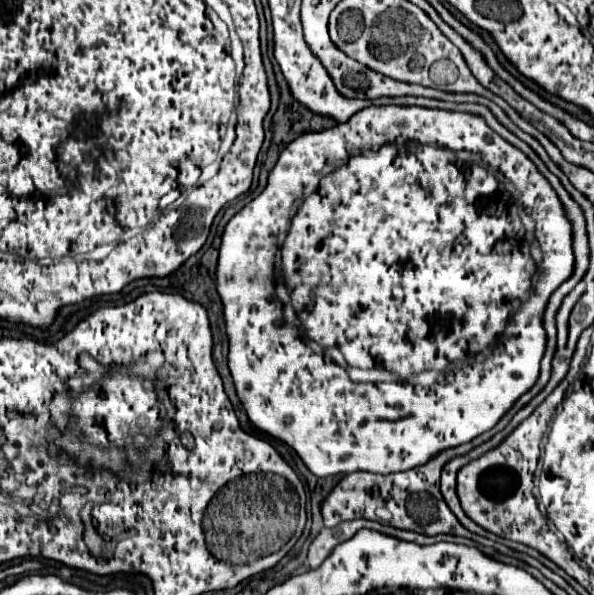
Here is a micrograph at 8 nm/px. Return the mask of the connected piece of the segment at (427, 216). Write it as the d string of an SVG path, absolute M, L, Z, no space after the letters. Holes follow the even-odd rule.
M386 105L386 107L368 107L368 109L364 109L364 111L358 111L358 113L356 113L356 115L352 115L352 119L350 119L350 121L348 121L348 123L340 123L340 125L336 125L336 127L332 127L332 129L326 129L326 131L320 131L320 133L308 133L308 135L302 135L302 139L308 139L308 143L296 143L296 141L292 141L292 143L289 143L289 144L288 144L288 145L287 145L287 147L286 147L286 148L285 148L285 149L284 149L284 150L283 150L283 151L282 151L282 152L281 152L281 154L280 154L280 156L279 156L279 159L278 159L278 161L277 161L277 163L276 163L276 165L275 165L275 166L274 166L274 168L273 168L273 169L272 169L272 170L271 170L271 172L270 172L270 179L268 179L268 181L267 181L267 185L266 185L266 187L264 187L264 191L262 191L262 193L260 193L260 195L258 195L258 197L256 197L256 199L254 199L254 201L250 201L250 203L248 203L248 205L246 205L246 207L244 207L244 209L242 209L242 211L240 211L240 213L236 213L236 215L234 215L234 217L232 217L232 219L230 219L230 223L228 223L228 225L226 225L226 231L224 231L224 235L222 235L222 245L220 245L220 259L218 259L218 271L216 271L216 289L218 289L218 293L220 293L220 297L222 297L222 303L224 303L224 317L226 317L226 331L228 331L228 341L230 341L230 353L228 353L228 367L230 367L230 369L232 369L232 377L234 377L234 385L236 385L236 393L238 393L238 399L240 399L240 401L242 401L242 405L244 405L244 409L246 409L246 413L248 413L248 419L250 419L250 421L252 421L252 423L254 423L254 425L256 425L256 427L258 427L258 429L262 429L262 431L266 431L266 433L268 433L268 435L272 435L272 437L276 437L276 439L280 439L280 441L284 441L284 443L288 443L288 445L290 445L290 447L292 447L292 449L294 449L294 451L296 451L296 453L298 453L298 455L300 455L300 457L302 457L302 461L304 461L304 463L306 463L306 467L308 467L308 469L310 469L310 471L312 471L312 473L314 473L314 475L318 475L318 477L328 477L328 475L338 475L338 473L354 473L354 471L370 471L370 473L380 473L380 475L388 475L388 473L398 473L398 471L408 471L408 469L412 469L412 467L418 467L418 465L424 465L424 463L426 463L426 461L428 461L428 459L430 459L430 457L434 457L434 455L436 455L436 453L440 453L440 451L442 451L442 449L450 449L450 447L456 447L456 445L462 445L462 443L468 443L468 441L472 441L472 439L474 439L474 437L478 437L478 435L480 435L480 433L484 433L484 431L488 431L488 429L492 429L492 427L494 427L494 425L496 425L496 423L498 423L498 421L500 421L500 417L502 417L502 415L504 415L504 413L506 413L506 411L508 411L508 409L510 409L510 407L512 407L512 403L514 403L514 401L516 401L516 399L518 399L518 397L520 397L520 395L524 395L524 393L526 393L526 391L528 391L528 389L530 389L530 387L532 387L532 385L534 385L534 383L536 383L536 379L538 379L538 371L540 371L540 359L542 359L542 355L544 355L544 349L546 349L546 335L544 335L544 329L542 329L542 317L543 317L543 314L542 314L542 313L544 313L544 309L545 309L545 308L546 308L546 305L547 305L547 303L548 303L548 299L550 299L550 295L552 295L552 291L554 291L554 289L558 289L558 287L560 287L560 285L562 285L562 283L564 283L564 281L566 281L566 279L568 279L568 277L570 277L570 263L574 263L574 257L572 257L572 225L570 225L570 223L568 223L568 219L566 219L566 217L564 217L564 209L562 209L562 203L560 203L560 201L558 201L558 197L556 197L556 193L554 193L554 189L552 189L552 187L550 187L550 183L548 183L548 181L546 181L546 179L544 179L544 177L542 177L542 175L540 175L540 173L538 173L538 169L536 169L536 165L534 165L534 163L532 163L532 161L530 161L530 159L528 159L528 157L526 157L526 155L524 155L524 153L522 153L522 151L518 151L518 149L516 149L516 147L512 147L512 145L510 145L510 143L508 143L508 141L504 141L504 139L502 139L502 137L500 137L500 135L496 135L496 133L494 133L494 131L492 131L492 129L490 129L490 127L488 127L488 125L486 125L486 123L484 123L484 119L482 119L482 117L478 117L478 115L466 115L466 113L454 113L454 111L440 111L440 109L424 109L424 107L396 107L396 105ZM360 147L378 147L378 149L374 149L374 151L360 151ZM456 151L472 151L472 155L477 155L477 156L480 156L480 157L481 157L481 158L482 158L482 161L483 161L483 163L482 163L482 165L484 165L484 166L487 166L487 167L488 167L488 169L489 169L489 170L491 170L491 171L488 171L488 169L486 169L486 167L480 167L480 169L476 169L476 167L474 167L474 165L472 165L472 163L462 163L462 161L460 161L460 159L458 159L458 155L456 155ZM339 163L342 163L342 167L338 167L338 169L336 169L336 171L334 171L334 173L330 173L330 177L326 177L326 179L322 179L322 185L320 185L320 178L317 178L317 180L313 180L313 179L314 179L314 178L312 178L312 179L310 179L310 177L314 177L314 175L316 175L316 174L319 174L319 173L322 173L322 172L325 172L325 171L327 171L327 170L328 170L328 169L330 169L330 168L331 168L331 169L334 169L334 168L335 168L335 167L337 167L337 166L336 166L336 165L338 165L338 164L339 164ZM492 171L500 171L500 173L498 173L498 176L496 176L496 177L498 177L498 178L497 178L497 180L498 180L498 182L499 182L499 183L500 183L500 184L502 184L502 183L503 183L503 184L504 184L504 186L505 186L505 191L506 191L506 192L507 192L507 190L506 190L506 189L507 189L507 188L508 188L508 190L509 190L509 191L508 191L508 193L507 193L507 194L508 194L508 195L509 195L509 197L510 197L510 199L511 199L511 198L512 198L512 199L516 199L516 200L515 200L515 202L516 202L516 203L517 203L517 204L518 204L518 205L519 205L519 206L520 206L520 207L526 207L526 208L527 208L527 209L528 209L528 211L529 211L529 213L530 213L530 216L531 216L531 217L532 217L532 218L534 218L534 219L535 219L535 221L536 221L536 228L535 228L535 230L534 230L534 231L533 231L533 233L534 233L534 240L533 240L533 242L532 242L532 245L533 245L533 246L536 246L536 247L538 247L538 249L542 249L542 255L543 255L543 261L542 261L542 263L540 263L540 265L537 265L537 266L536 266L536 269L534 269L534 261L532 261L532 259L530 259L530 253L528 253L528 247L526 247L526 243L524 243L524 233L526 233L526 231L524 231L524 225L522 225L522 221L520 221L520 217L518 217L518 211L516 211L516 207L514 207L514 203L512 203L512 201L510 201L510 199L508 199L508 197L506 197L506 195L504 195L504 193L500 193L500 187L498 187L498 183L496 183L496 179L494 179L494 173L492 173ZM304 193L309 193L309 194L311 194L311 193L312 193L312 195L306 195L306 199L304 199L304 205L302 205L302 207L300 207L300 209L298 209L298 213L296 213L296 215L294 215L294 217L292 217L292 211L296 211L296 203L298 203L298 201L300 201L300 200L301 200L301 199L302 199L302 198L303 198L303 196L304 196ZM282 231L288 231L288 235L286 235L286 241L284 241L284 245L282 245L282 273L284 273L284 277L286 277L286 287L288 287L288 291L290 291L290 297L292 297L292 303L294 303L294 309L296 309L296 313L298 313L298 317L300 317L300 321L302 321L302 327L304 327L304 331L308 331L308 339L312 339L312 341L316 341L316 343L318 343L318 345L322 345L322 347L330 347L330 345L338 345L338 347L340 347L340 349L342 349L342 353L344 353L344 357L346 357L346 361L348 361L348 359L356 359L356 363L350 363L350 365L356 365L356 367L364 367L364 369L368 369L368 367L386 367L386 369L392 369L392 371L396 371L396 373L398 373L398 375L400 375L400 379L406 379L406 377L408 377L408 375L410 375L410 373L412 373L412 371L424 371L424 369L430 369L430 367L432 367L432 365L434 365L434 363L436 363L436 357L438 357L438 355L446 355L446 359L448 359L448 361L450 361L450 363L452 363L452 361L456 361L456 359L464 359L464 355L466 355L466 351L468 351L468 349L470 349L470 347L468 347L468 343L472 343L472 349L474 349L474 347L480 347L480 349L478 349L478 351L481 351L481 352L477 352L477 353L476 353L476 355L475 355L475 359L477 359L477 360L475 360L475 359L471 359L471 355L468 355L468 358L467 358L467 360L466 360L466 359L464 359L464 362L465 362L465 363L464 363L464 365L463 365L463 364L461 364L461 363L460 363L460 367L459 367L459 365L458 365L458 369L456 369L456 373L454 373L454 369L453 369L453 368L452 368L452 366L451 366L451 368L450 368L450 370L449 370L449 371L448 371L448 372L449 372L449 373L450 373L450 375L446 375L446 379L438 379L438 381L436 381L436 383L434 383L434 385L432 385L432 387L430 387L430 389L424 389L424 387L412 387L412 385L408 385L408 383L368 383L368 385L366 385L366 383L360 383L360 385L358 385L358 383L352 383L352 381L350 381L350 375L348 375L348 371L346 371L346 369L344 369L344 367L340 367L340 365L336 365L336 363L334 363L334 361L332 361L332 359L328 359L328 357L326 357L326 355L324 355L324 353L314 353L314 349L312 349L312 347L310 347L310 341L308 341L308 339L306 339L306 337L302 337L302 335L300 335L300 327L298 327L298 325L294 325L294 323L286 323L286 321L284 321L284 313L282 313L282 301L280 301L280 299L278 299L278 297L276 297L276 285L278 285L278 281L280 281L280 271L276 271L276 255L278 255L278 249L280 249L280 241L278 241L278 235L280 235L280 233L282 233ZM536 272L537 272L537 275L538 275L538 281L536 281L536 284L535 284L535 285L534 285L534 287L533 287L533 289L534 289L534 290L533 290L533 292L532 292L532 294L531 294L531 296L530 296L530 298L529 298L529 299L528 299L528 301L526 301L526 302L525 302L525 303L523 303L523 304L522 304L522 305L521 305L521 306L520 306L520 308L519 308L519 309L518 309L518 305L520 305L520 301L524 301L524 297L526 297L526 295L528 295L528 293L530 293L530 291L532 291L532 281L534 281L534 275L536 275ZM476 279L490 279L490 285L492 285L492 297L494 297L494 295L496 295L496 297L498 297L498 295L500 295L500 297L508 297L508 299L476 299ZM500 335L502 335L502 341L501 341L501 343L502 343L502 349L500 349L500 351L497 351L497 344L498 344L498 342L497 342L497 341L498 341L498 337L500 337ZM490 345L494 345L494 346L493 346L493 348L492 348L492 351L491 351L491 354L492 354L492 355L491 355L491 354L483 354L483 352L485 352L485 350L484 350L484 351L482 351L482 349L486 349L486 347L490 347Z

